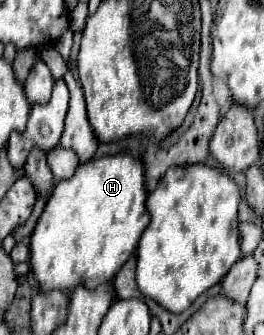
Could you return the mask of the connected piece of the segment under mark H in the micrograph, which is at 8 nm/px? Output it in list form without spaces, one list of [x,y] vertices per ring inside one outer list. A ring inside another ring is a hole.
[[[122,153],[122,155],[116,155],[116,157],[102,157],[102,159],[96,159],[96,161],[88,161],[88,163],[80,163],[80,167],[76,169],[76,173],[70,177],[70,179],[64,179],[60,181],[56,187],[54,187],[54,193],[50,195],[42,215],[38,217],[34,229],[32,229],[32,235],[30,235],[30,263],[32,263],[32,273],[34,277],[38,279],[40,283],[40,291],[74,291],[78,285],[84,285],[84,287],[90,287],[90,289],[96,289],[98,285],[106,283],[106,281],[112,281],[116,271],[128,261],[128,257],[134,253],[136,249],[136,243],[142,235],[142,231],[148,227],[150,223],[150,215],[146,211],[146,191],[144,191],[144,165],[138,157],[130,157],[128,153]]]

